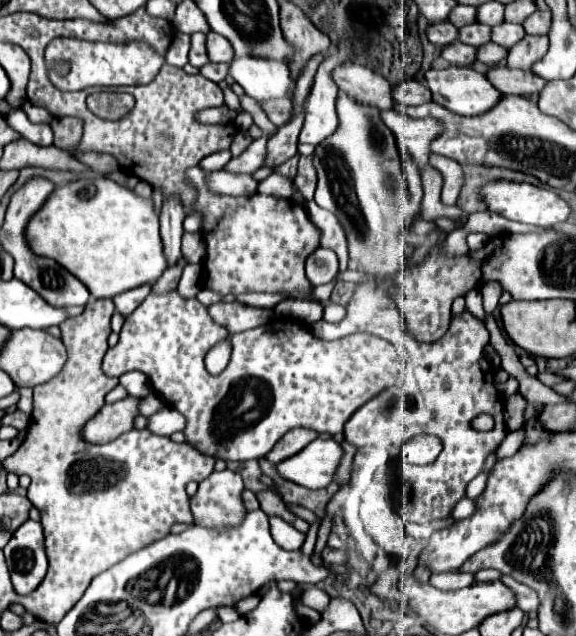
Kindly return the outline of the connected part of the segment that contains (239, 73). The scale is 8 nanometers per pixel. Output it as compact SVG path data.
M239 58L231 64L229 74L245 94L257 102L291 98L293 78L289 68L281 66L281 62L269 62L265 58Z

